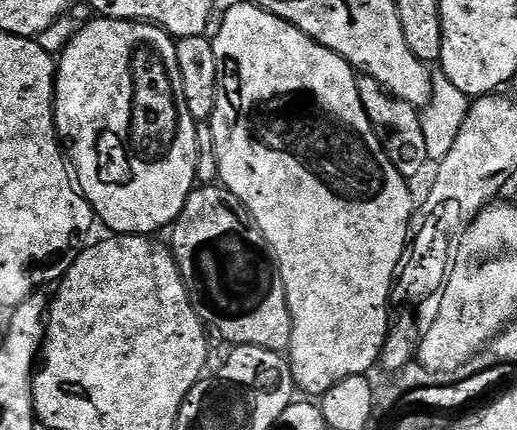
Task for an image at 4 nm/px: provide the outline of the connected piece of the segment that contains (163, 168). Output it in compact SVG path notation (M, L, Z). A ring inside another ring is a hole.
M93 17L93 22L85 21L79 32L73 36L64 49L58 54L56 64L56 101L52 103L54 120L56 121L56 137L60 139L69 165L74 171L78 189L92 206L92 213L109 226L113 235L142 234L145 236L159 235L159 230L167 231L177 216L182 212L186 200L192 195L197 185L196 161L200 155L197 119L190 116L182 93L181 73L178 70L176 42L172 35L153 26L151 22L127 22L117 18Z

